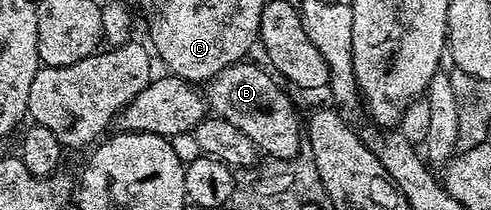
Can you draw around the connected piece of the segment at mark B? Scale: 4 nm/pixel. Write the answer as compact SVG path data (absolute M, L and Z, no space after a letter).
M248 60L236 62L206 82L202 88L205 103L215 117L241 129L261 153L268 154L267 157L277 161L295 158L301 153L304 142L302 118L280 88L281 83L267 69L264 71L250 63Z

